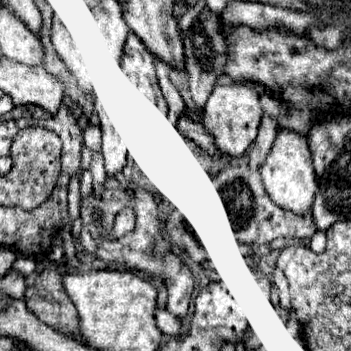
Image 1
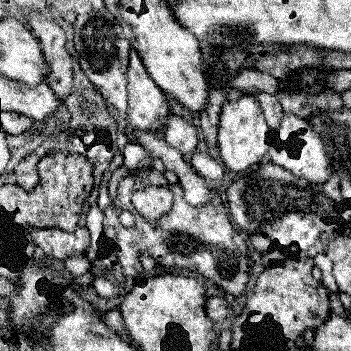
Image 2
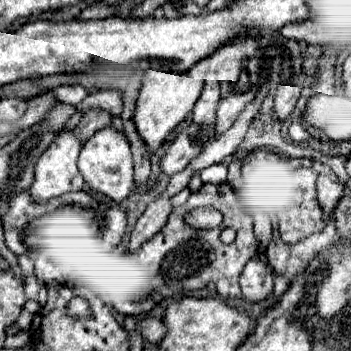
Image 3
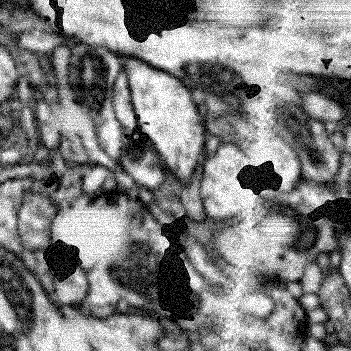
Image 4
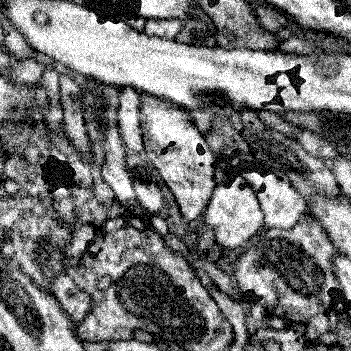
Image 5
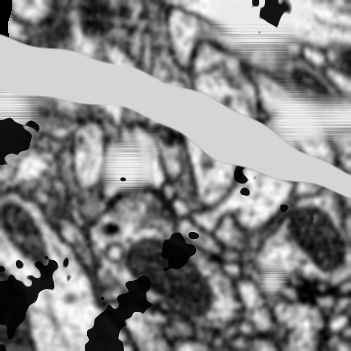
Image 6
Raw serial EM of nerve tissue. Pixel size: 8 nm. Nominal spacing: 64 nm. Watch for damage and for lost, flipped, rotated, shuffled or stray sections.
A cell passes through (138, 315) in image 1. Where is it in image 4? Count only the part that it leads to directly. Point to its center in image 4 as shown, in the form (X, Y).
(128, 345)

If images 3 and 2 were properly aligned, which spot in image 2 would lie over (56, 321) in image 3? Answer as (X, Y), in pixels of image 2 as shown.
(306, 294)

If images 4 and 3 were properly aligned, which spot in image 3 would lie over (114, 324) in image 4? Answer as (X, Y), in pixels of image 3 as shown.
(218, 310)

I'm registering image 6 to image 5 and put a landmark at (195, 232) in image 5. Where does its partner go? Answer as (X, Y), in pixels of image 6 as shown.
(212, 212)

